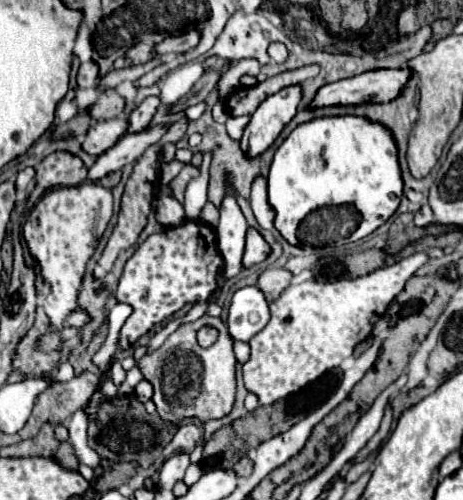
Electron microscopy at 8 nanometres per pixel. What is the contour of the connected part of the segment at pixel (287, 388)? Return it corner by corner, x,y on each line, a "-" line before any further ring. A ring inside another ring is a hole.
415,253
359,279
339,279
333,283
305,281
287,287
279,299
269,303
271,319
265,329
249,341
251,357
243,363
245,389
257,395
259,405
273,405
275,401
301,391
325,371
339,367
343,359
353,355
355,345
369,337
375,321
383,317
405,281
427,261
427,253

